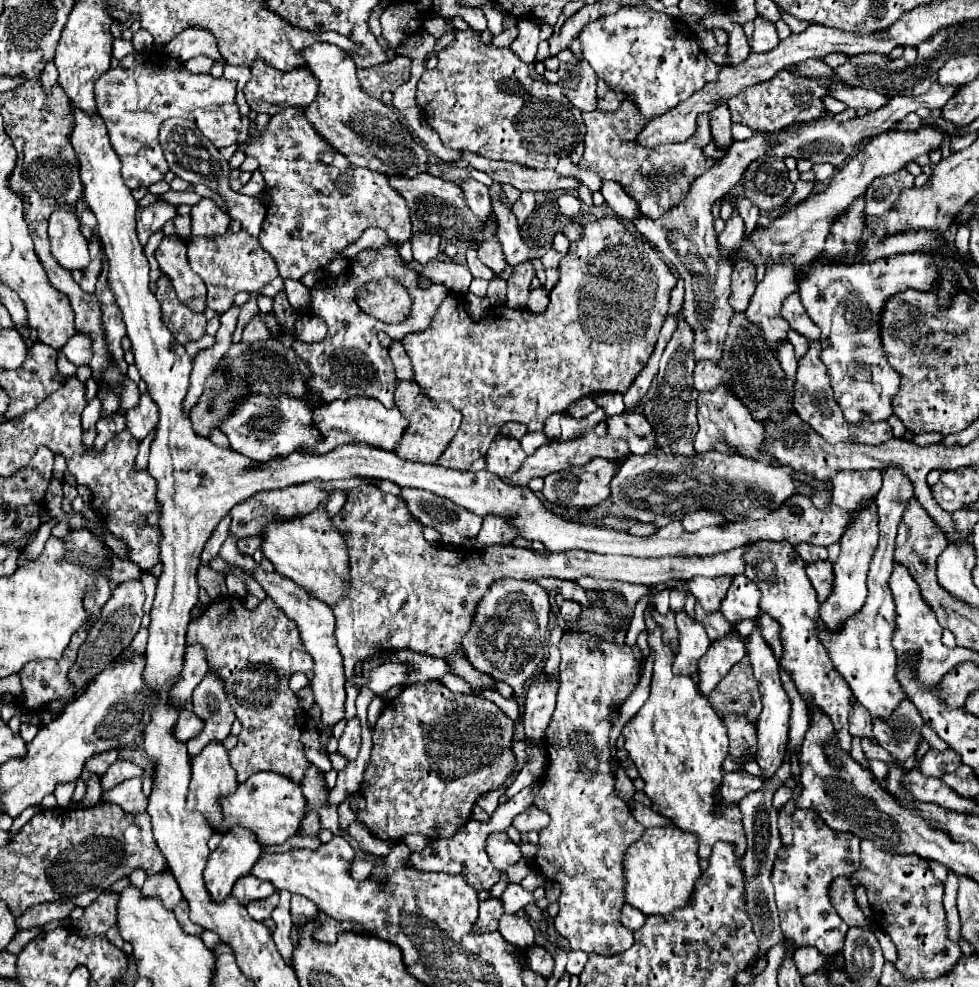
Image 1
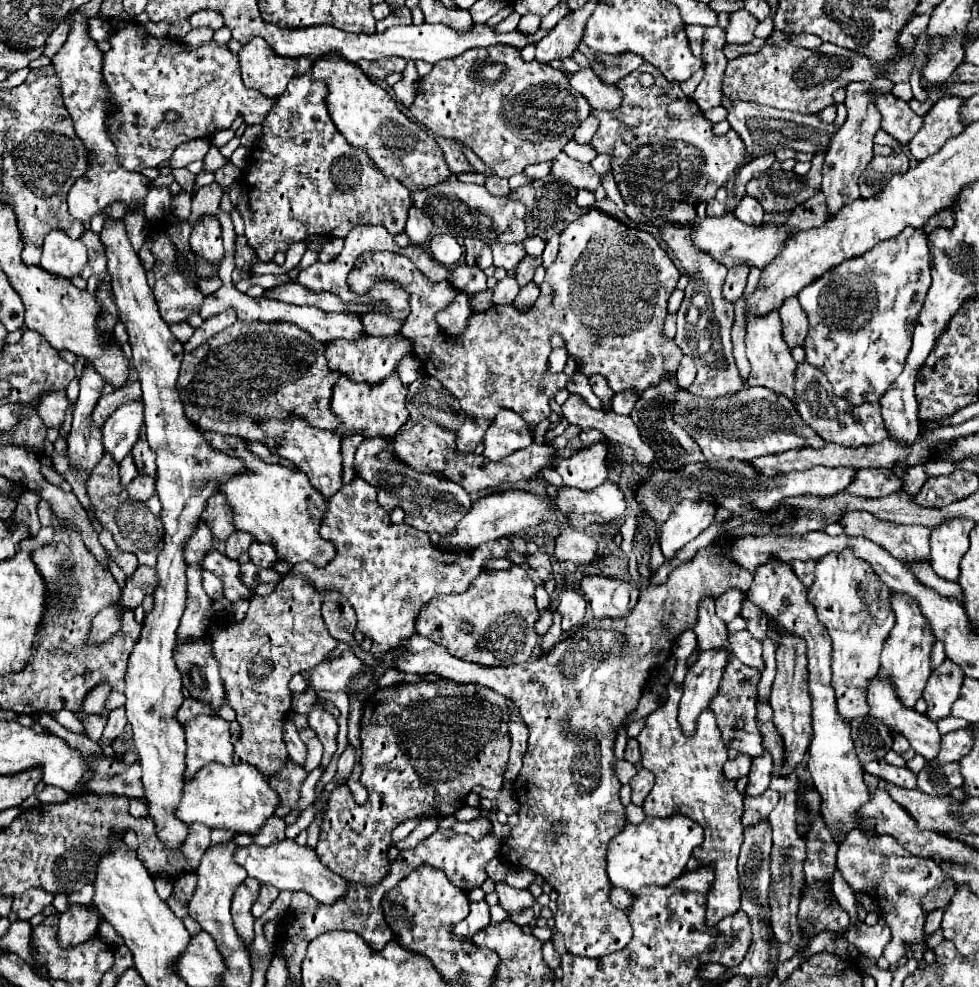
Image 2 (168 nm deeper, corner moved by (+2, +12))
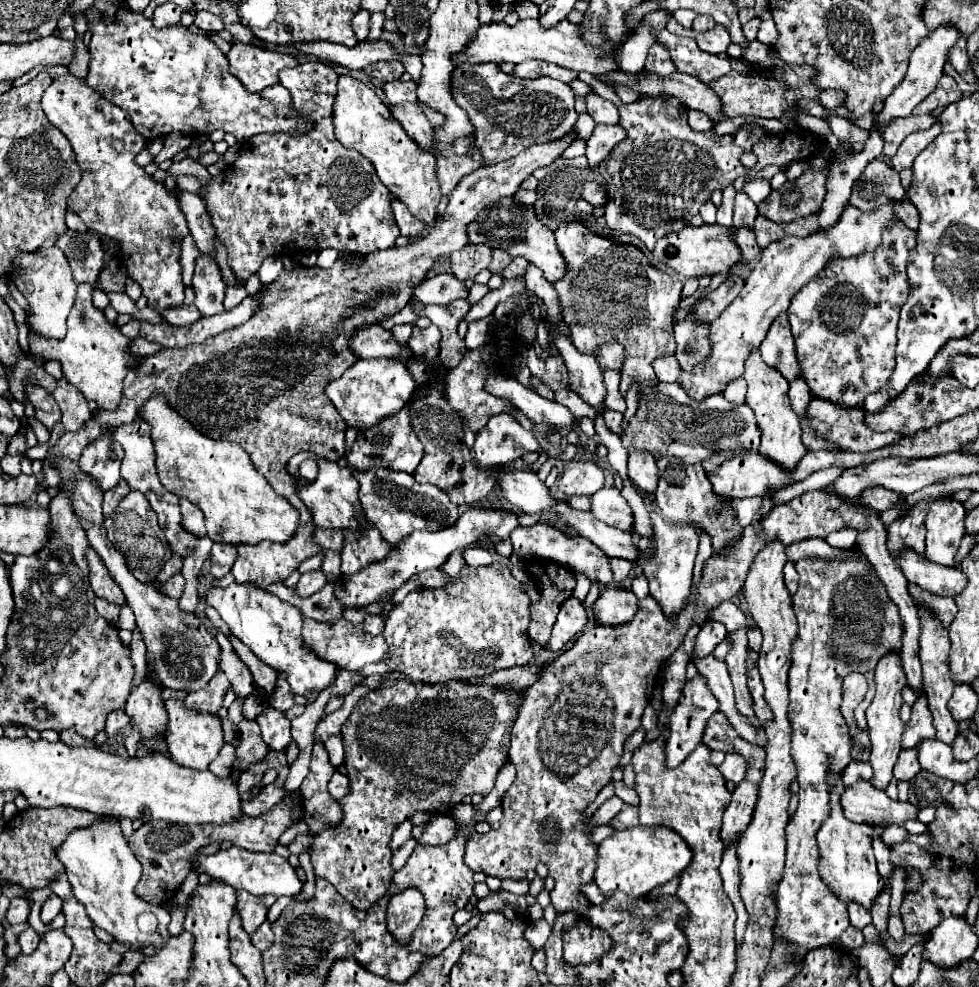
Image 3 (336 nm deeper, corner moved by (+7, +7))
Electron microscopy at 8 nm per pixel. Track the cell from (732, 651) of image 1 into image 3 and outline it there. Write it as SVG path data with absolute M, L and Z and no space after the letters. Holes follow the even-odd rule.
M700 673L694 675L694 679L688 679L682 695L670 715L670 737L668 737L668 745L666 745L666 763L668 767L678 767L688 755L690 751L702 741L704 735L704 727L706 721L710 719L710 715L718 709L716 697L712 695L712 691L708 691L708 685L704 683L704 677L700 677Z

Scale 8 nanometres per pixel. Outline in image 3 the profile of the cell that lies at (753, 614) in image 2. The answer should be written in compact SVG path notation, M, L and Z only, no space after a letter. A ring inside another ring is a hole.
M732 601L718 605L718 607L710 613L710 619L724 623L726 629L728 629L728 633L732 633L732 631L736 631L736 629L740 629L740 627L748 627L748 617L746 617L744 611L742 611L736 603L732 603Z

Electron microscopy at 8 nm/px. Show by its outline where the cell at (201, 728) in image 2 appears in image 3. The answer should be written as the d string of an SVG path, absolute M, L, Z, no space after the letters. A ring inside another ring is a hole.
M168 699L168 733L166 733L166 745L170 751L170 757L180 763L182 767L190 769L208 769L208 765L218 757L220 749L224 747L224 733L220 727L218 715L200 715L196 711L190 711L182 705L182 701Z

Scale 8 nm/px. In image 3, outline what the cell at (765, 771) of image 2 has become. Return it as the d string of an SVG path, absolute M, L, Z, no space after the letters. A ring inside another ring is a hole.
M742 781L734 793L728 809L724 811L724 825L722 825L722 839L728 845L730 841L738 841L738 837L744 833L748 823L752 821L754 805L756 805L758 789L754 783Z

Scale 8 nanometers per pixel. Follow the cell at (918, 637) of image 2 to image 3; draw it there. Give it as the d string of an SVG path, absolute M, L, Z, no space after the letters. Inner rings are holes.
M888 651L878 665L876 665L876 697L872 705L866 709L866 719L870 723L870 739L872 739L872 755L870 755L870 765L874 769L872 785L878 789L886 789L890 779L892 779L892 767L898 759L900 753L900 739L904 733L904 721L900 719L900 707L904 705L902 699L902 689L906 687L906 675L904 667L900 663L900 651Z

